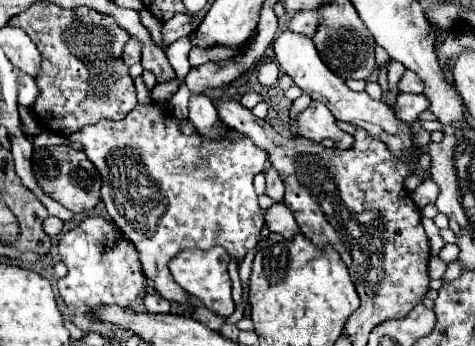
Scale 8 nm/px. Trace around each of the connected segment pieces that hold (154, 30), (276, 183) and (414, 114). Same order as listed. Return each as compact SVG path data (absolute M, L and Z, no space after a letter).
M139 11L139 19L141 19L141 23L145 25L145 29L151 33L151 37L153 37L153 43L155 45L159 45L163 51L167 49L167 45L165 43L161 43L161 21L159 19L155 19L149 11Z
M269 167L269 169L265 171L265 177L267 177L265 195L269 195L275 203L283 203L283 191L285 191L285 187L283 187L283 181L281 181L281 177L277 175L277 171L275 171L273 167Z
M399 93L395 101L395 113L405 123L415 123L417 117L429 109L429 101L425 95L415 93Z

